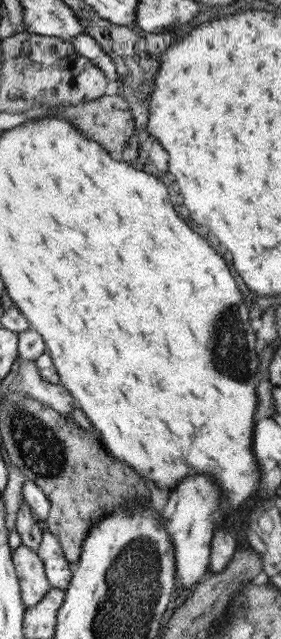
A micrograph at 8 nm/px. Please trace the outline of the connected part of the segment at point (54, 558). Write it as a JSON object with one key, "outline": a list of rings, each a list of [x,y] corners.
{"outline":[[[44,529],[42,542],[36,552],[44,563],[48,582],[54,588],[66,590],[72,578],[72,567],[66,560],[58,537]]]}

